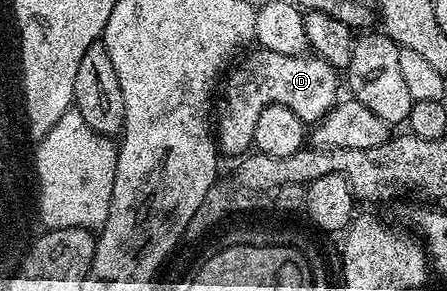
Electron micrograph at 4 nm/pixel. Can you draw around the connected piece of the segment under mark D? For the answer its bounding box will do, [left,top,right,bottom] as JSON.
[212,49,339,156]

